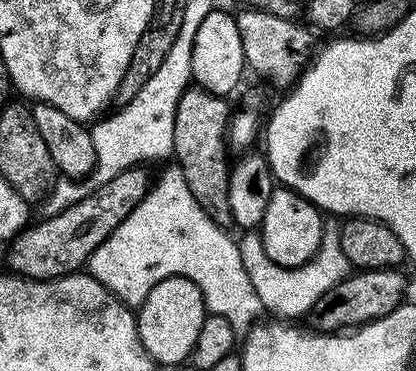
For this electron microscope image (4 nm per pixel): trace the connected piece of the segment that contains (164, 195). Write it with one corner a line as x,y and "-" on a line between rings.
172,165
161,175
157,183
155,180
143,200
132,209
130,216
91,254
87,264
88,272
129,307
140,306
146,295
162,279
188,278
203,291
205,310
213,316
226,319
236,334
242,335
252,327
259,318
257,316
263,314
263,301
251,272
246,271
239,247
227,233
227,230
206,215
204,208
190,194
184,173
179,166

